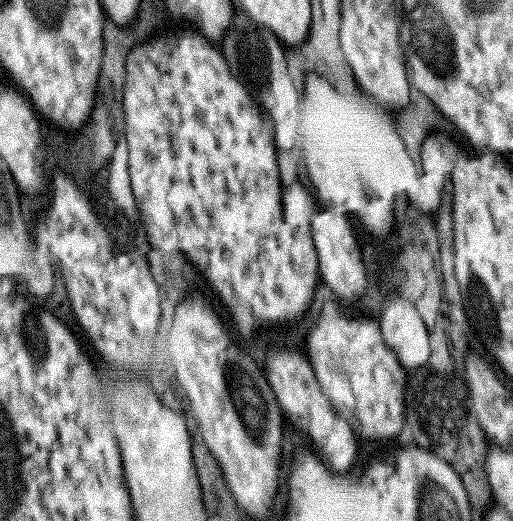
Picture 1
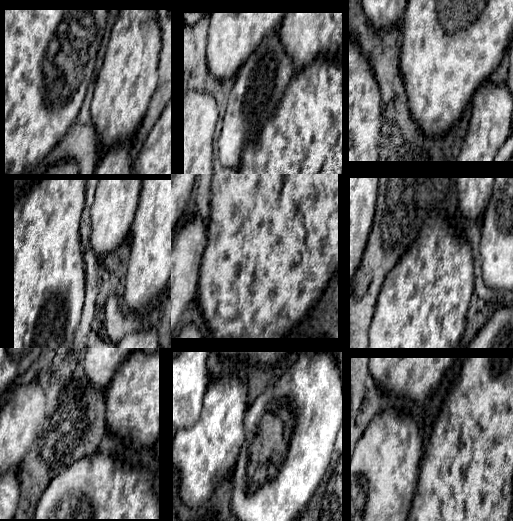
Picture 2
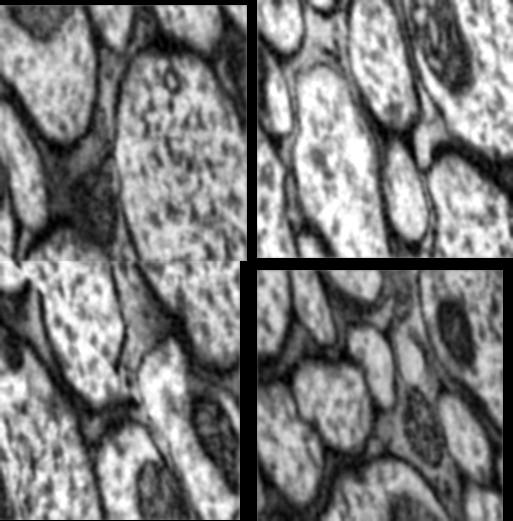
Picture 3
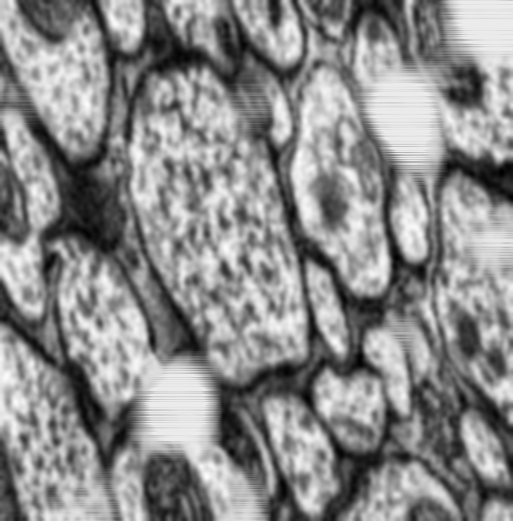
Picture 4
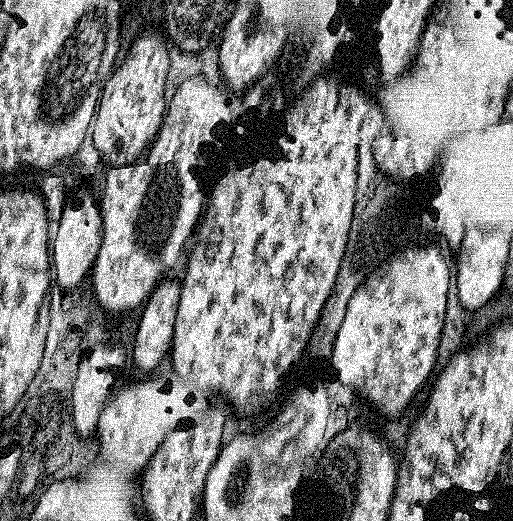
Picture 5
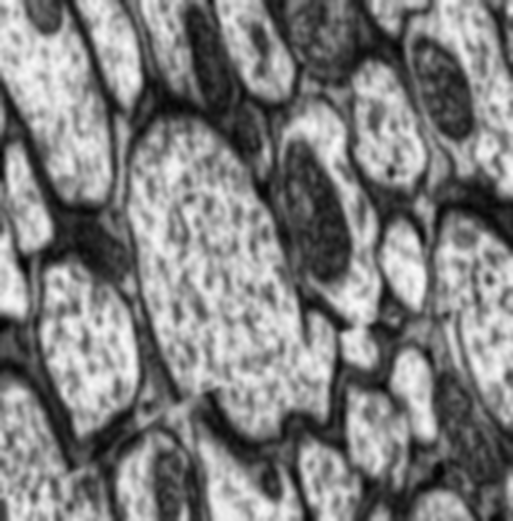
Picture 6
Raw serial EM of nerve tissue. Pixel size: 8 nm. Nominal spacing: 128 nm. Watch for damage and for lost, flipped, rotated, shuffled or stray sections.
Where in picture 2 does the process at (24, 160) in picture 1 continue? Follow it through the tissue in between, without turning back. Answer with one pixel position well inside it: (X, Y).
(489, 124)

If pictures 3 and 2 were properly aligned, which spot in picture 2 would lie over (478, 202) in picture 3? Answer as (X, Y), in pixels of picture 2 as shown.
(36, 225)

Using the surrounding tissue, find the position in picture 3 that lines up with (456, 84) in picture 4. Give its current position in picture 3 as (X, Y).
(453, 75)

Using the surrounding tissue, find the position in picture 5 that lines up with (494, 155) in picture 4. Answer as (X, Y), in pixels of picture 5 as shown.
(28, 162)

